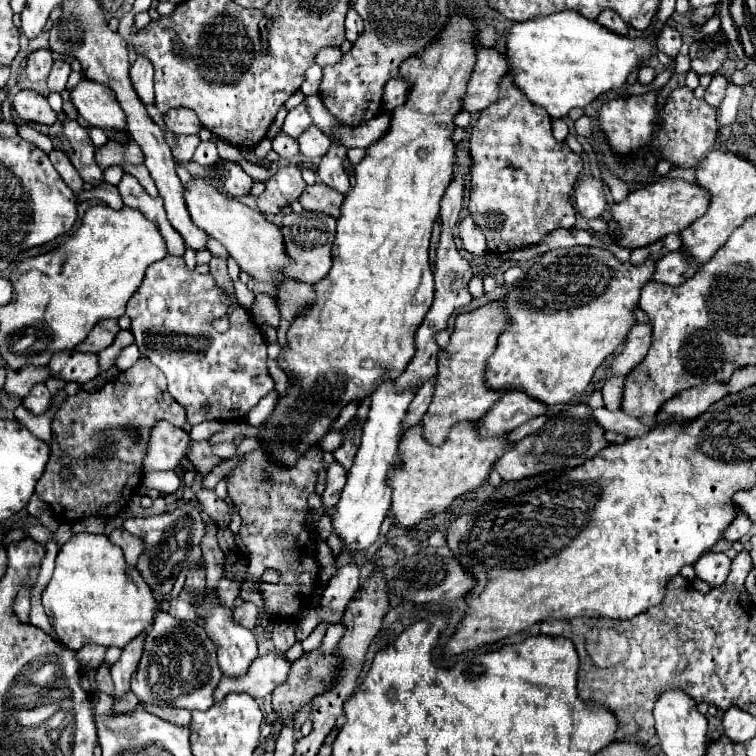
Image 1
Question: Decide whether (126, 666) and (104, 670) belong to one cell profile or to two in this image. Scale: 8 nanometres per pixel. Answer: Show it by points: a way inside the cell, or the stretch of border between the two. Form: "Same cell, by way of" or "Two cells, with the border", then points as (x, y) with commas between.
Two cells, with the border (111, 665), (111, 675), (114, 685), (113, 695)

